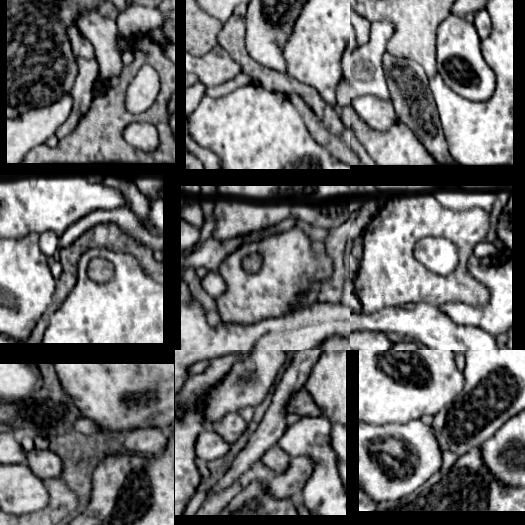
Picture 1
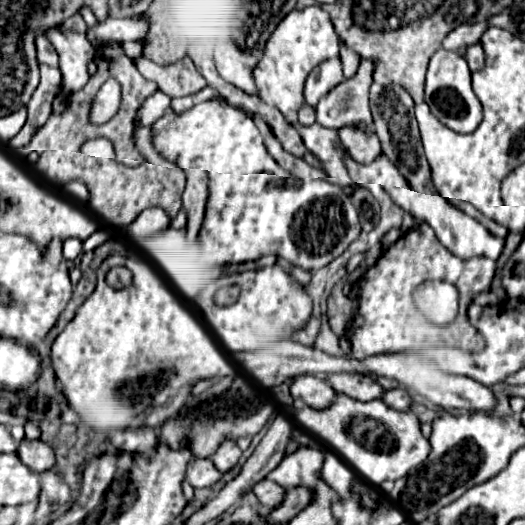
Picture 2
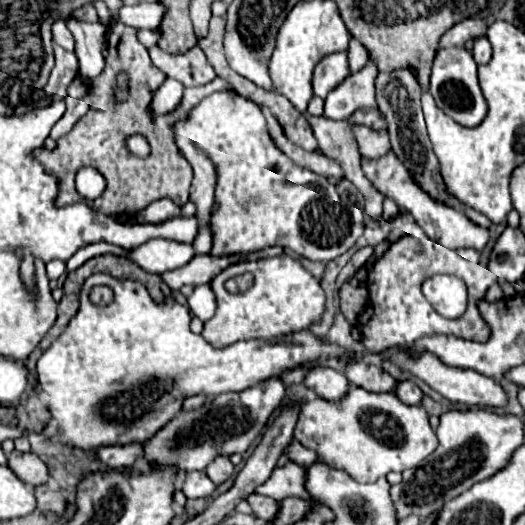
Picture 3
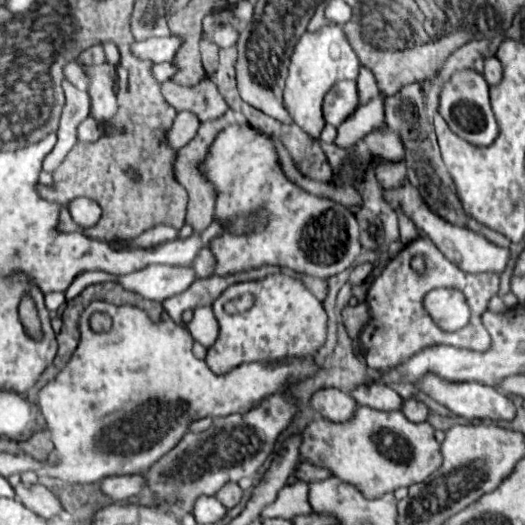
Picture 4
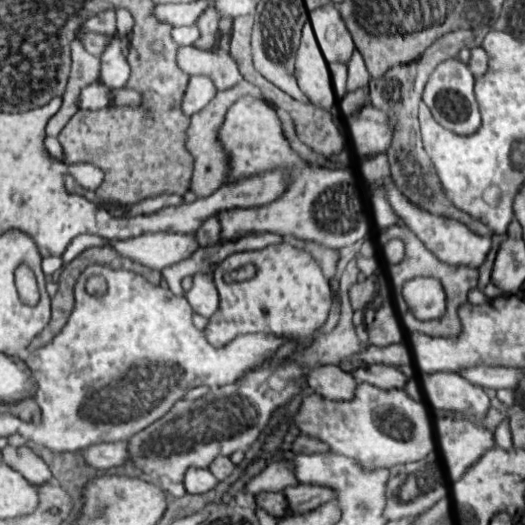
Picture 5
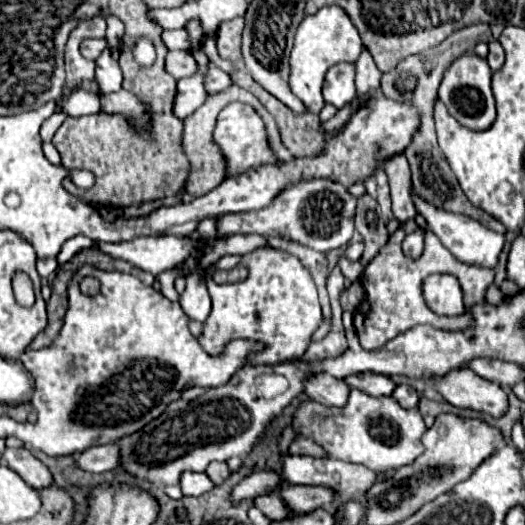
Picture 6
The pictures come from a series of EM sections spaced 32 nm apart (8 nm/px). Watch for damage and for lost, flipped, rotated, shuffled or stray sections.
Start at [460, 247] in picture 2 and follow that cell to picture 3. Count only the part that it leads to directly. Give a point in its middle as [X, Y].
[451, 229]

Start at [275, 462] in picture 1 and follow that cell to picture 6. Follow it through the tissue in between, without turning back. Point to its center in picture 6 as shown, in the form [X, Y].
[271, 506]

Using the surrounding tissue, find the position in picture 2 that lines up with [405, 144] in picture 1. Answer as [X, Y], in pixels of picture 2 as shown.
[386, 172]

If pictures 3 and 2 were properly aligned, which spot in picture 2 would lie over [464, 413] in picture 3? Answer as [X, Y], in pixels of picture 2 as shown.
[457, 419]

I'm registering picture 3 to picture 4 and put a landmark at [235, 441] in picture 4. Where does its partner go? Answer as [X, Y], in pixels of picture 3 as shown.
[230, 419]

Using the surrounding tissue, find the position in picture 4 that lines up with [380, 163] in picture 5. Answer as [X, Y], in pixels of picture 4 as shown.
[401, 177]

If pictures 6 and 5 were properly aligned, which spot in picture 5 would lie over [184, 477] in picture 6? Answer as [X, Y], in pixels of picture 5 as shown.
[190, 475]

